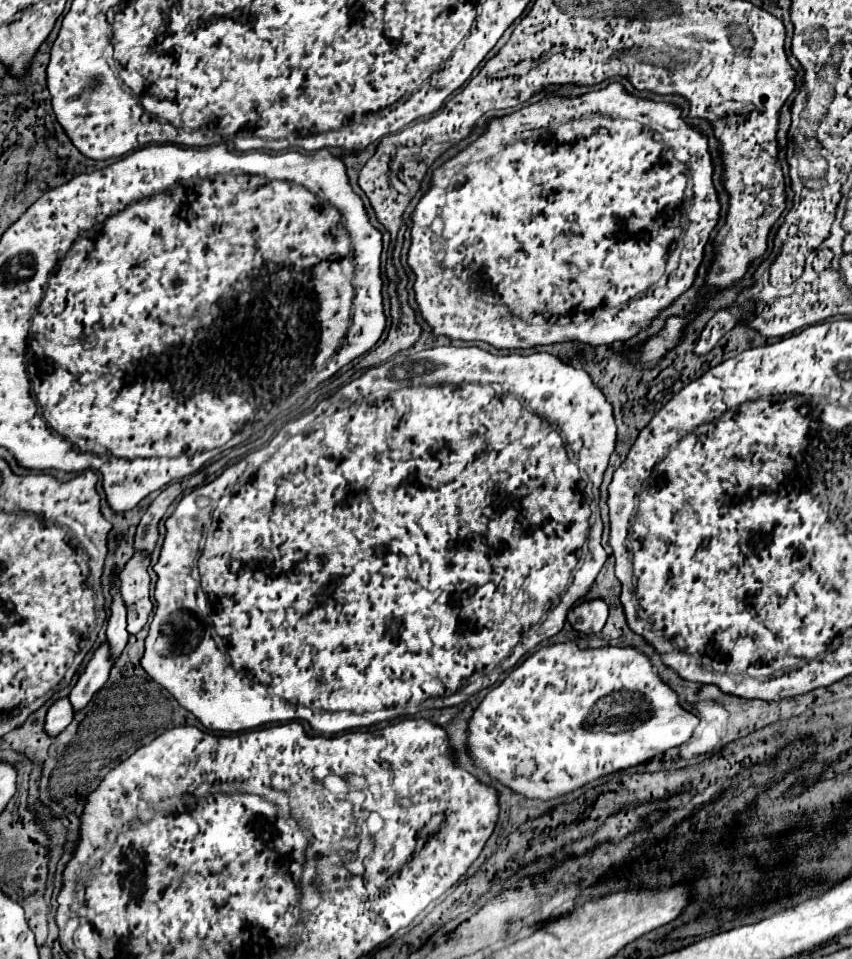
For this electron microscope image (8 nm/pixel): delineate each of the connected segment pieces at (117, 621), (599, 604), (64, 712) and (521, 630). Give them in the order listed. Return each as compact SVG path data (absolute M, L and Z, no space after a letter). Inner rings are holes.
M114 583L112 585L112 615L108 619L108 627L106 627L106 639L108 639L108 645L110 645L110 661L116 663L122 649L126 647L128 643L128 633L126 633L126 609L124 609L124 603L122 603L122 597L120 597L120 585Z
M600 599L582 603L568 613L568 621L578 633L600 633L606 623L606 617L608 617L608 607Z
M60 699L56 701L50 709L48 709L48 715L46 715L46 723L44 723L44 733L48 737L56 737L60 735L72 721L74 713L72 713L72 705L68 699Z
M446 335L436 337L438 346L414 355L396 355L390 361L368 369L360 379L344 385L330 399L320 401L314 411L286 423L266 447L248 453L239 462L226 468L212 483L184 495L176 505L174 513L166 519L166 537L162 543L160 559L154 565L154 571L158 575L154 591L156 611L150 623L146 651L140 663L144 671L156 683L168 689L174 699L186 711L190 711L206 729L238 733L270 723L308 721L316 733L336 735L342 731L370 727L380 721L416 715L422 709L458 705L468 697L476 695L478 691L494 685L500 673L512 669L520 661L520 657L530 653L538 643L556 635L564 627L566 613L572 609L572 605L590 591L607 554L601 544L603 522L599 514L590 527L588 537L588 503L580 493L580 479L584 484L592 485L594 497L600 497L599 487L608 467L608 459L616 445L616 423L612 415L612 405L606 401L604 393L592 383L586 371L574 369L550 353L492 355L488 351L482 351L480 347L467 346L467 343L473 341L450 339ZM224 505L238 507L228 509ZM586 539L588 549L580 553L580 559L591 561L583 561L576 571L576 553ZM194 559L198 565L200 587L204 593L198 597L198 581L192 579ZM254 565L256 575L250 575ZM196 599L208 619L214 621L216 631L232 629L230 625L235 628L230 636L230 647L220 641L212 623L204 621L204 617L198 615Z

